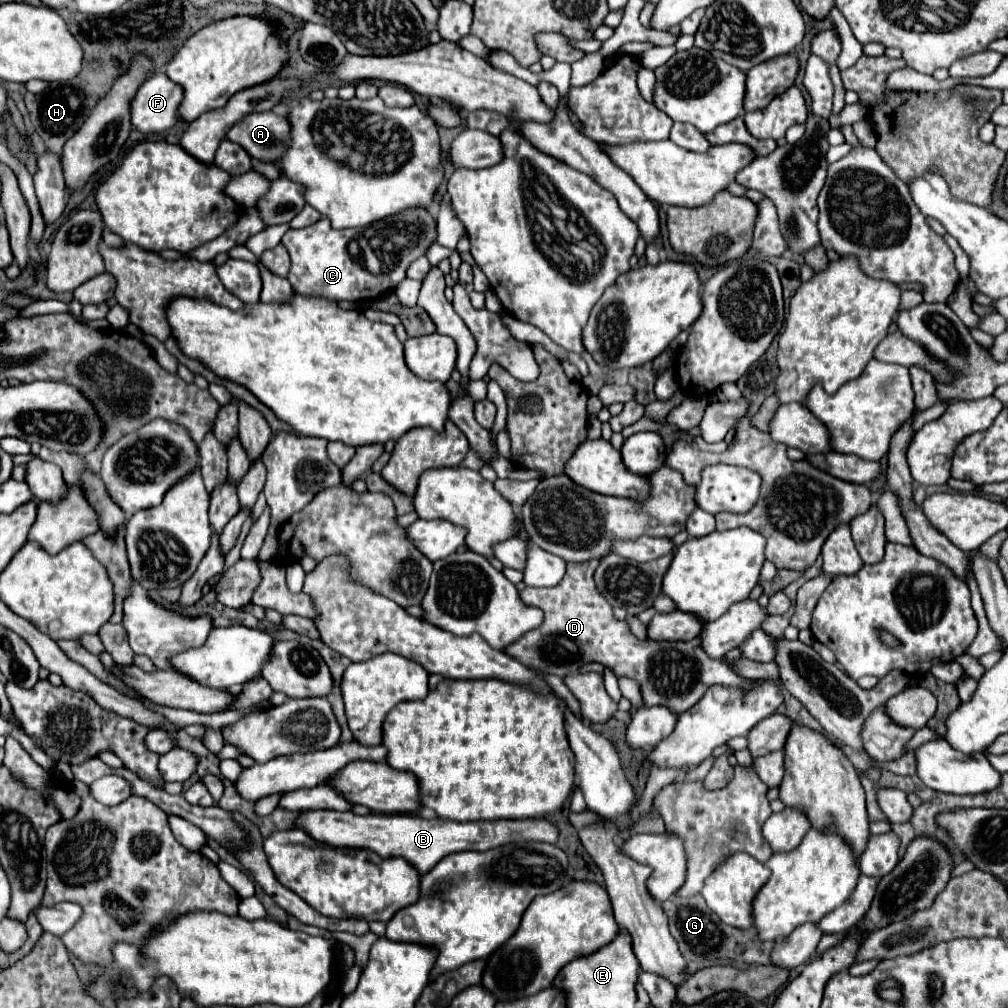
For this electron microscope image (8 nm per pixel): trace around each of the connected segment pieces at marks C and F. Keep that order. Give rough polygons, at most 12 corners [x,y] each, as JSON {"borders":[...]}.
{"borders":[[[423,207],[337,231],[289,229],[297,293],[371,301],[423,257],[437,223]],[[165,71],[131,103],[131,123],[161,133],[179,121],[183,87]]]}

